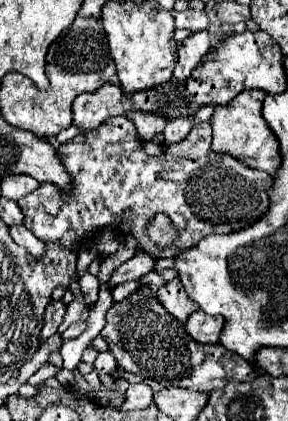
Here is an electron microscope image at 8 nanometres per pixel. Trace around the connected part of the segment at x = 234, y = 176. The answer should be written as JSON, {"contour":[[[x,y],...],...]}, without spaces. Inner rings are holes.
{"contour":[[[124,115],[108,117],[98,129],[75,137],[78,137],[78,140],[68,141],[58,149],[64,167],[74,177],[74,191],[70,195],[62,195],[56,189],[56,185],[42,183],[34,193],[18,201],[18,207],[24,213],[24,225],[44,243],[62,241],[62,245],[74,245],[74,243],[78,245],[86,233],[100,231],[104,227],[114,227],[120,235],[136,237],[138,247],[152,255],[176,257],[184,247],[194,247],[200,239],[208,235],[232,233],[252,225],[258,217],[262,217],[262,213],[270,205],[266,193],[266,189],[270,187],[270,175],[258,169],[250,169],[248,165],[234,159],[232,155],[214,153],[210,149],[210,141],[212,141],[210,123],[194,127],[184,141],[166,147],[160,157],[146,155],[134,125]],[[156,213],[170,213],[170,221],[178,231],[176,245],[170,245],[168,249],[164,249],[164,253],[146,235],[146,225],[154,219]]]}

